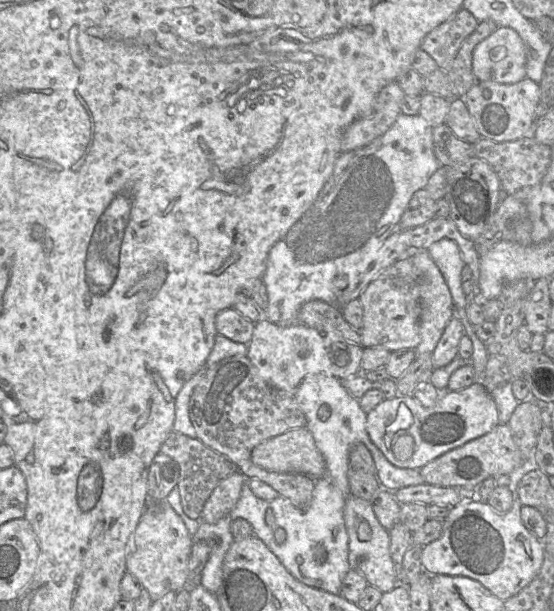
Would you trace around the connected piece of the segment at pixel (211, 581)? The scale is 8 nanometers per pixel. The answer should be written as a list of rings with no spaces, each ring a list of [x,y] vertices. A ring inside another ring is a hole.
[[[325,373],[307,375],[296,388],[295,398],[305,415],[306,428],[313,435],[315,445],[325,460],[325,473],[322,477],[315,480],[312,499],[307,509],[297,508],[288,498],[283,496],[278,496],[274,500],[263,500],[256,497],[248,485],[249,479],[246,478],[240,498],[229,515],[221,518],[215,524],[200,523],[198,531],[192,537],[195,541],[209,542],[211,545],[211,552],[199,576],[199,584],[213,594],[218,592],[222,583],[223,560],[225,554],[234,542],[231,533],[231,522],[236,518],[245,519],[250,523],[254,535],[275,554],[286,570],[295,579],[310,587],[321,589],[335,595],[340,594],[343,579],[350,570],[348,562],[348,534],[344,523],[343,511],[346,499],[350,495],[350,485],[348,481],[349,448],[353,443],[361,442],[368,448],[375,464],[376,477],[379,480],[381,488],[395,492],[403,487],[425,483],[419,469],[399,468],[394,466],[370,440],[366,430],[367,413],[362,410],[359,401],[343,386],[341,380]],[[267,510],[271,510],[277,528],[282,528],[286,533],[286,539],[282,544],[276,543],[274,530],[265,522]]]

